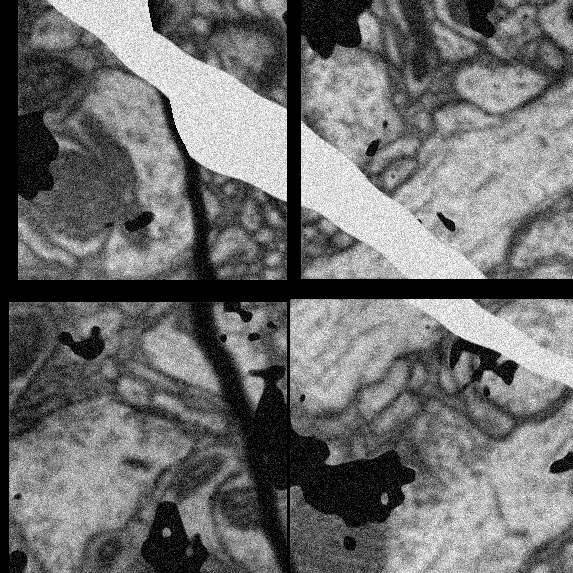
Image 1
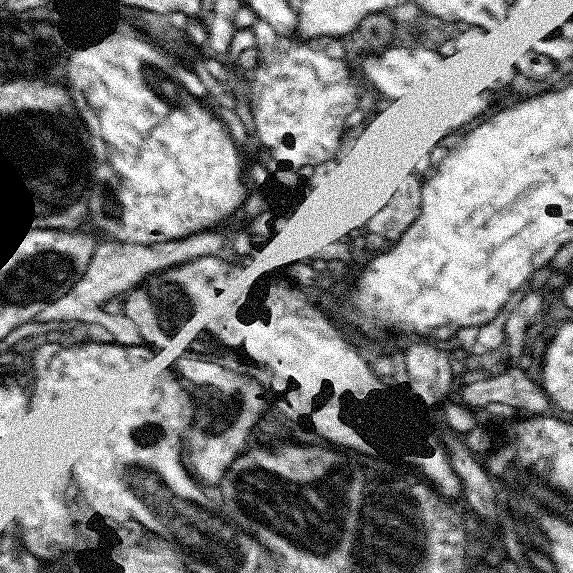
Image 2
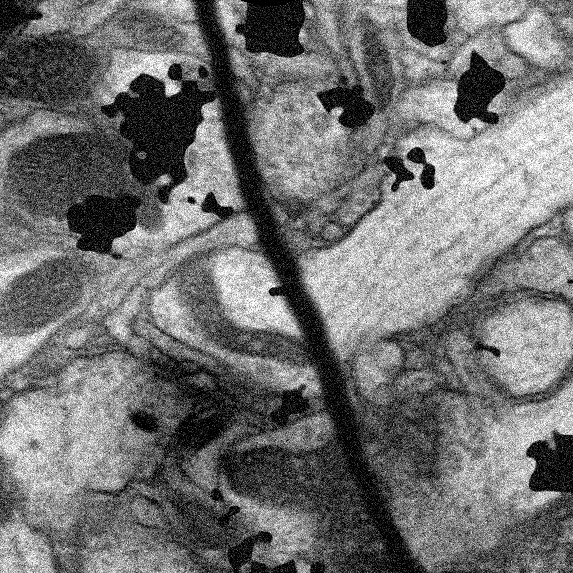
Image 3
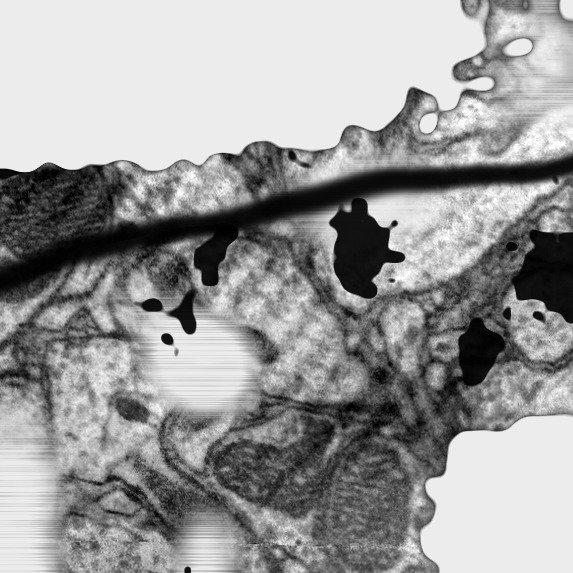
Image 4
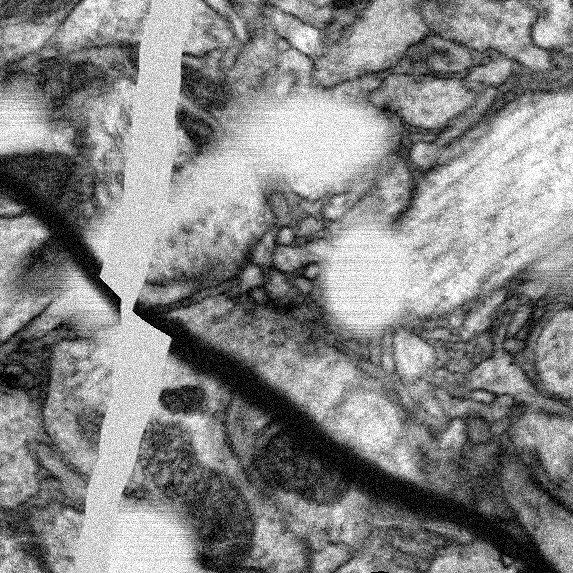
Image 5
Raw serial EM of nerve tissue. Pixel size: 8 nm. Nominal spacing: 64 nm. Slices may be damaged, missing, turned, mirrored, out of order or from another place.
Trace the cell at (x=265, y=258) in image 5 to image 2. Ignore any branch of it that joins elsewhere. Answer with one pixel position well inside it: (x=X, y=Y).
(x=254, y=206)

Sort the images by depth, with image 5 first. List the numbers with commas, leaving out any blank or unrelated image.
5, 2, 4, 3, 1

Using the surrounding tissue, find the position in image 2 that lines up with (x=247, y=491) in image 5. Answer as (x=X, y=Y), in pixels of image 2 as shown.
(x=233, y=522)

